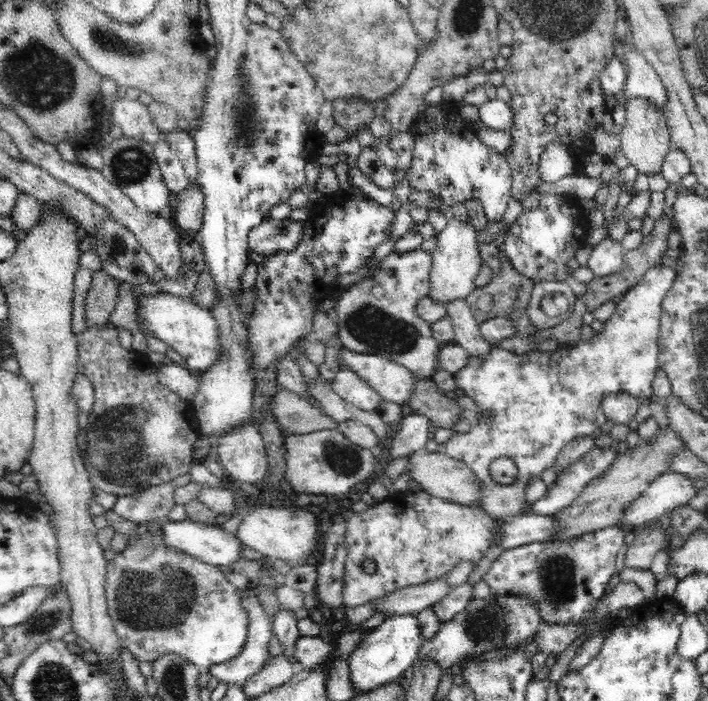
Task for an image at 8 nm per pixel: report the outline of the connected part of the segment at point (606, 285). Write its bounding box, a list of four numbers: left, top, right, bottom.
[585,212,673,312]

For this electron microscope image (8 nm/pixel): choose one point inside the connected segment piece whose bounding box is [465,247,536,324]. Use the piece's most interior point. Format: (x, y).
(508, 290)

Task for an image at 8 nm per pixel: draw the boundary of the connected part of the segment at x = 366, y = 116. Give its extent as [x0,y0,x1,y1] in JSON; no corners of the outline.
[333,99,376,135]

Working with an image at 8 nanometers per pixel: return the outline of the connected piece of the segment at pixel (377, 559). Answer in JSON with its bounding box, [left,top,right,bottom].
[343,491,495,607]

